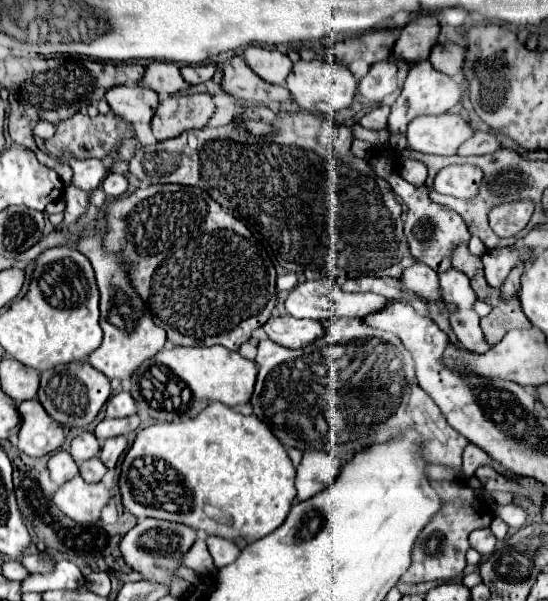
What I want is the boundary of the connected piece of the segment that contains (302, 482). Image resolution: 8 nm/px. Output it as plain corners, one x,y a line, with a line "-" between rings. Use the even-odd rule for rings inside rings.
304,451
302,461
296,469
296,499
310,499
312,495
316,495
316,491
328,487
334,481
334,475
338,475
340,465
342,461
326,451

